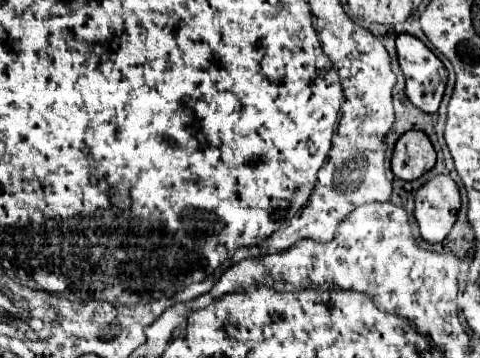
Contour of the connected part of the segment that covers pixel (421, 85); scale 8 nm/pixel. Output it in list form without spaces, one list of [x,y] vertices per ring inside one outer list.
[[[399,34],[397,36],[397,58],[399,58],[399,66],[407,78],[407,86],[405,86],[407,98],[419,110],[435,114],[439,110],[443,90],[445,90],[445,82],[447,82],[447,70],[439,72],[439,68],[443,68],[443,62],[421,40],[417,40],[411,34]]]

